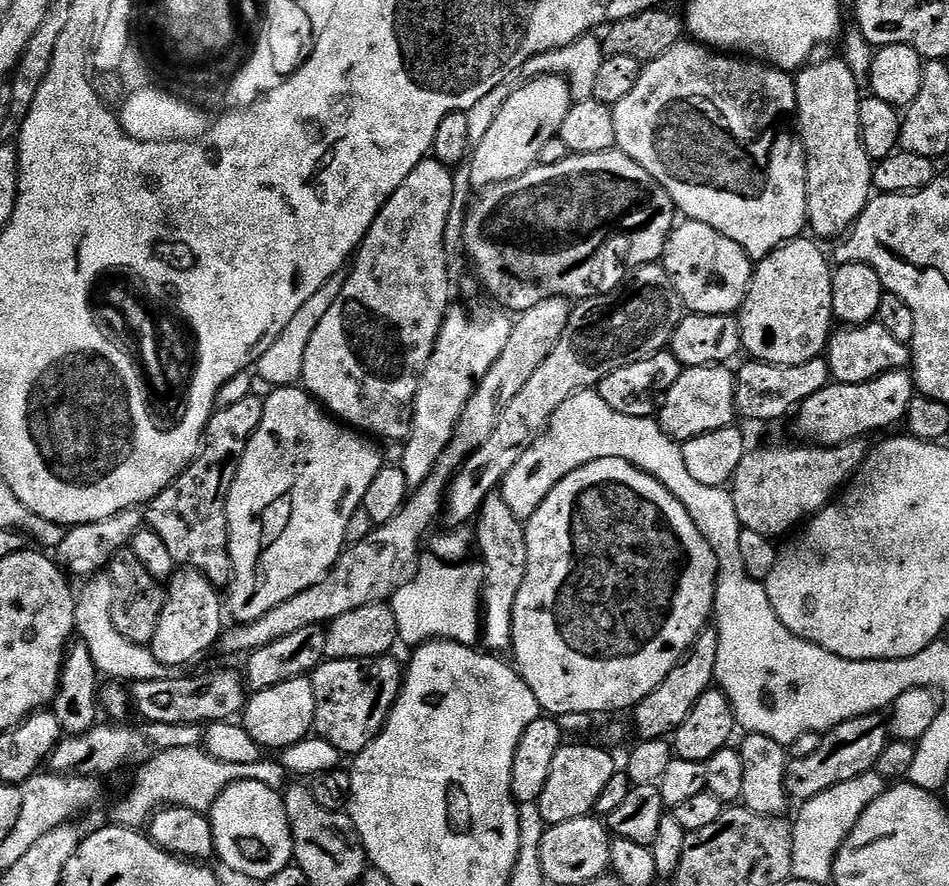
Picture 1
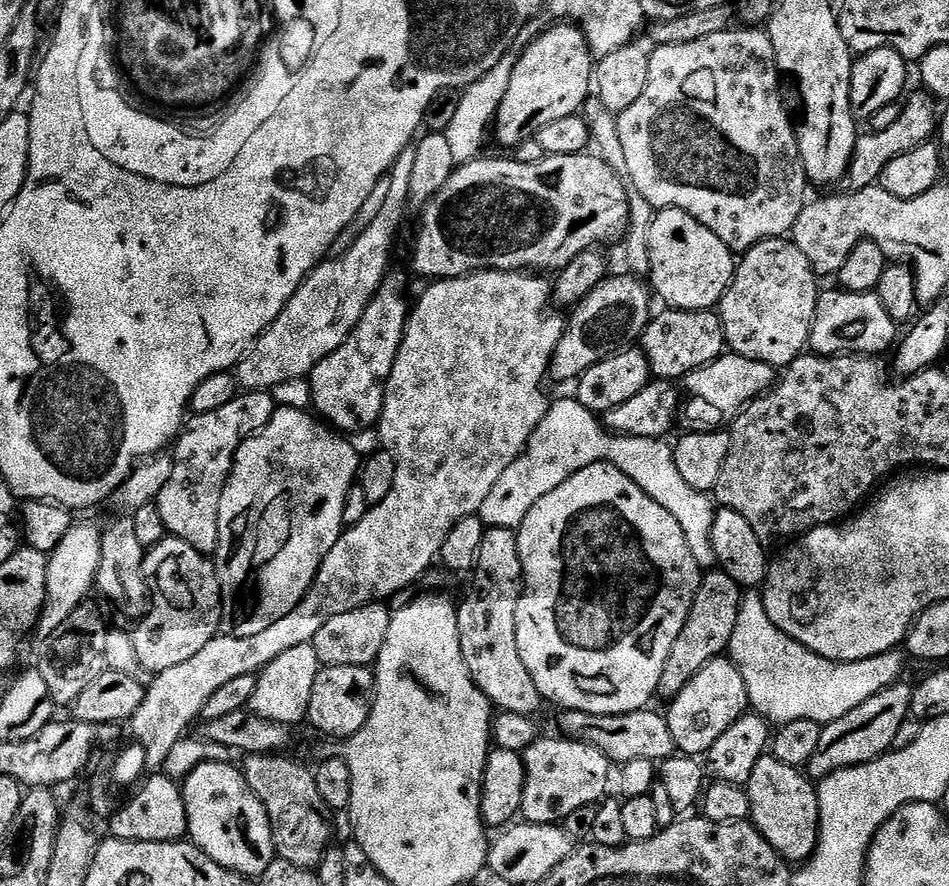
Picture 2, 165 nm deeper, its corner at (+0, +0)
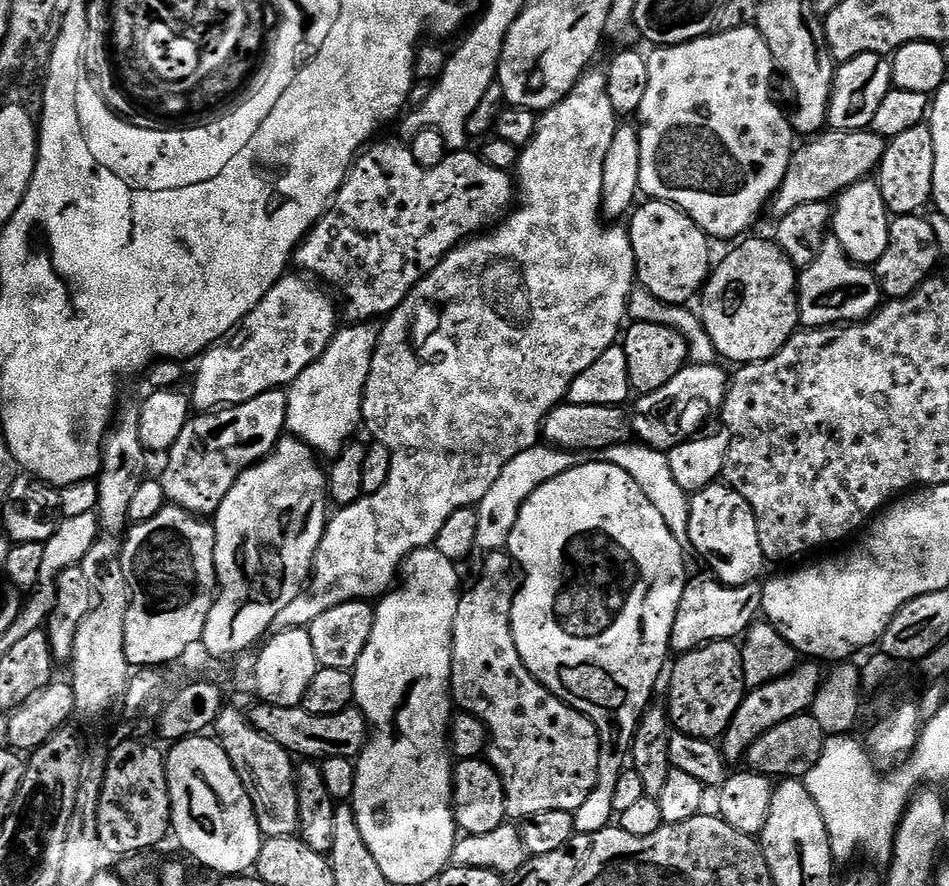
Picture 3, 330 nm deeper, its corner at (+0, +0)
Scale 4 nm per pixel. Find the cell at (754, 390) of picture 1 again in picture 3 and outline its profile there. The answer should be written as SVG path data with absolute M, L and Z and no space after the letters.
M689 363L681 372L674 374L670 382L666 382L664 388L659 388L653 392L645 392L639 397L636 409L630 412L630 428L634 433L635 439L648 448L656 448L659 452L667 454L674 446L682 442L691 440L701 435L704 423L711 416L715 417L720 409L724 407L724 394L730 383L729 373L723 372L719 368L719 363L713 364L693 364Z

